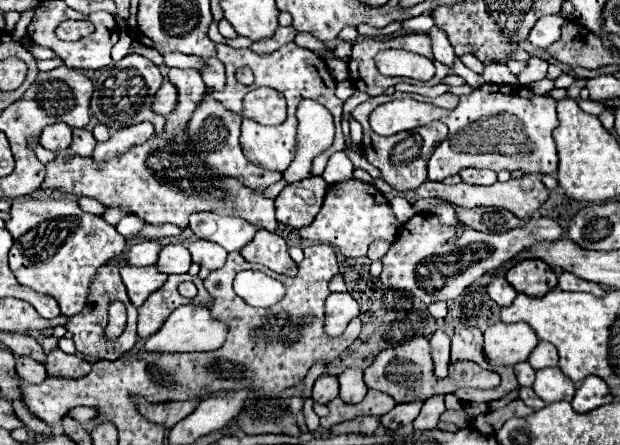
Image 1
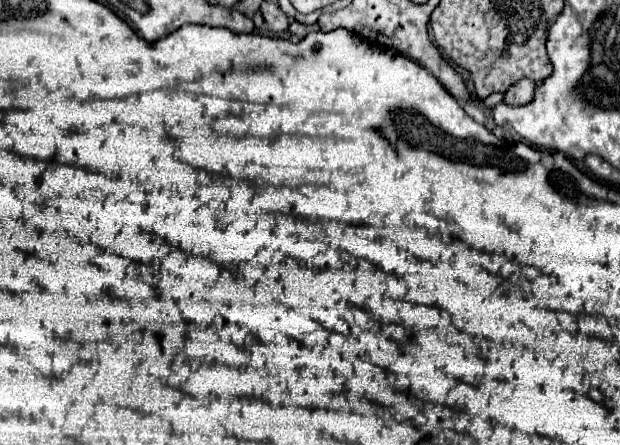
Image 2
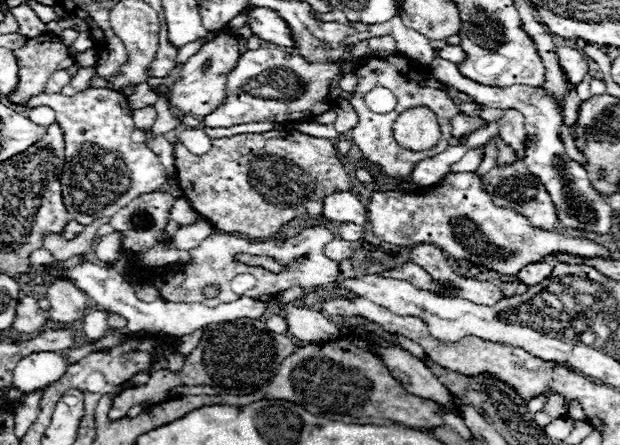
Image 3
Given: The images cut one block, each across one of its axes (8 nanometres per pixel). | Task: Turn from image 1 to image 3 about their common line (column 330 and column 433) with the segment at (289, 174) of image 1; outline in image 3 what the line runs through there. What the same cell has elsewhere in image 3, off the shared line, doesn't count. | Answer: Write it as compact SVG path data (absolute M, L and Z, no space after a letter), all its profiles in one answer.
M416 107L400 114L393 130L400 146L414 151L435 146L441 134L436 115L426 107Z

